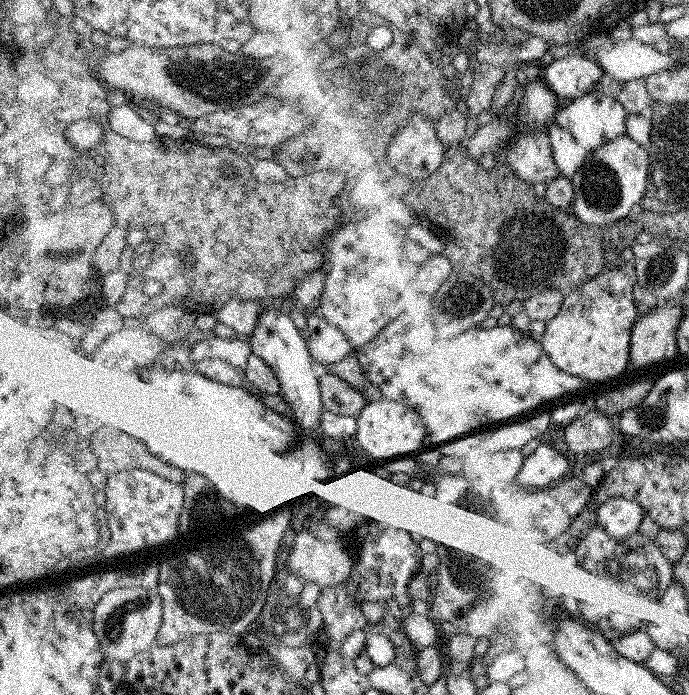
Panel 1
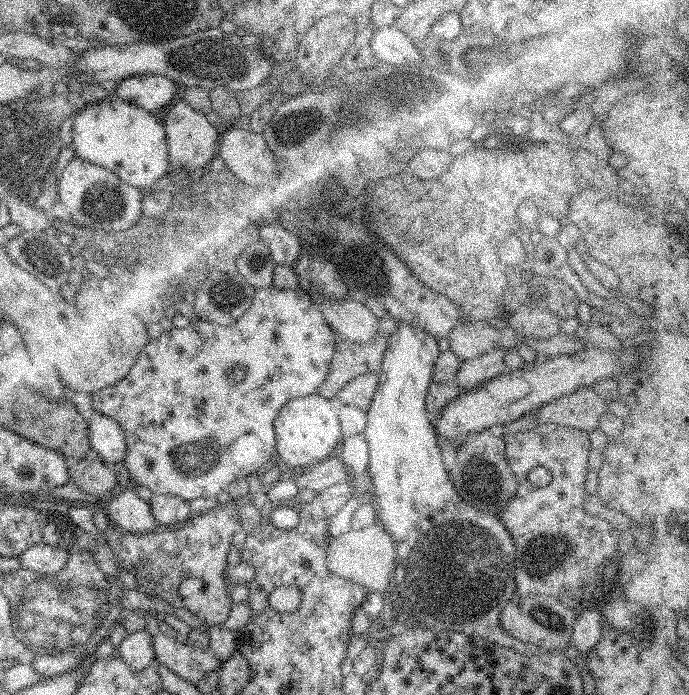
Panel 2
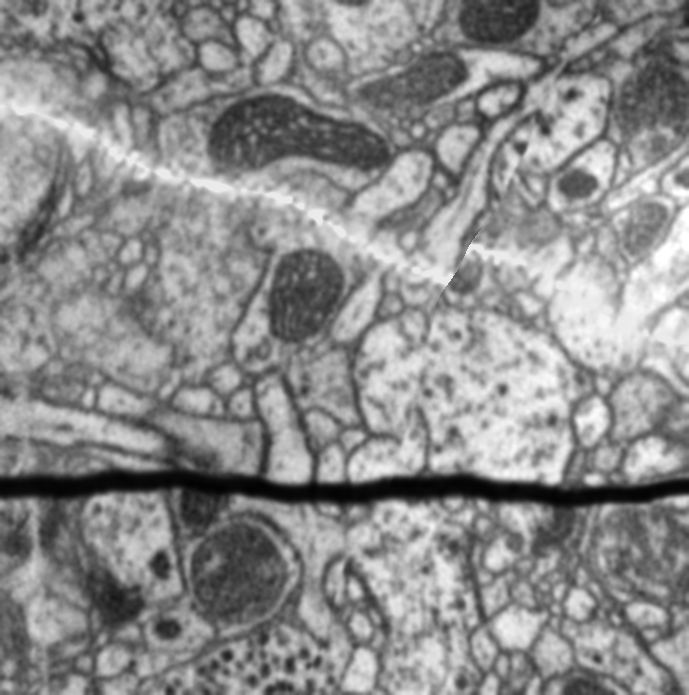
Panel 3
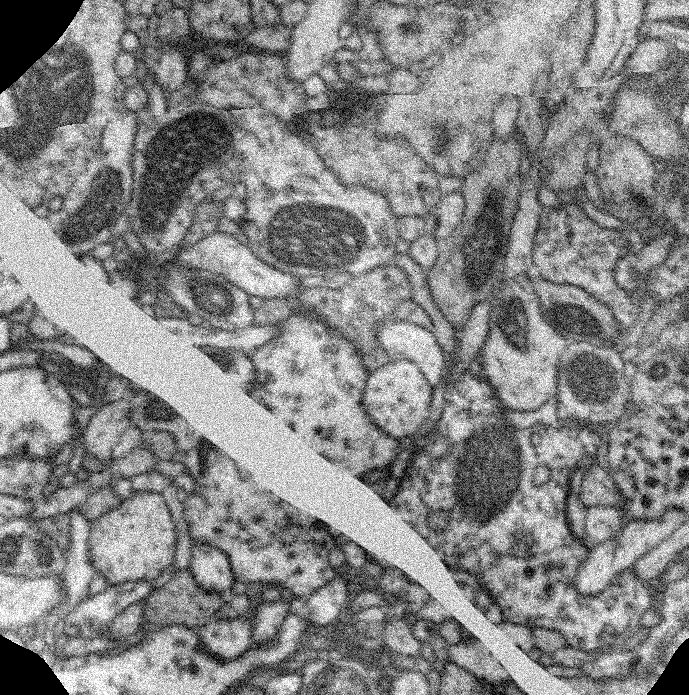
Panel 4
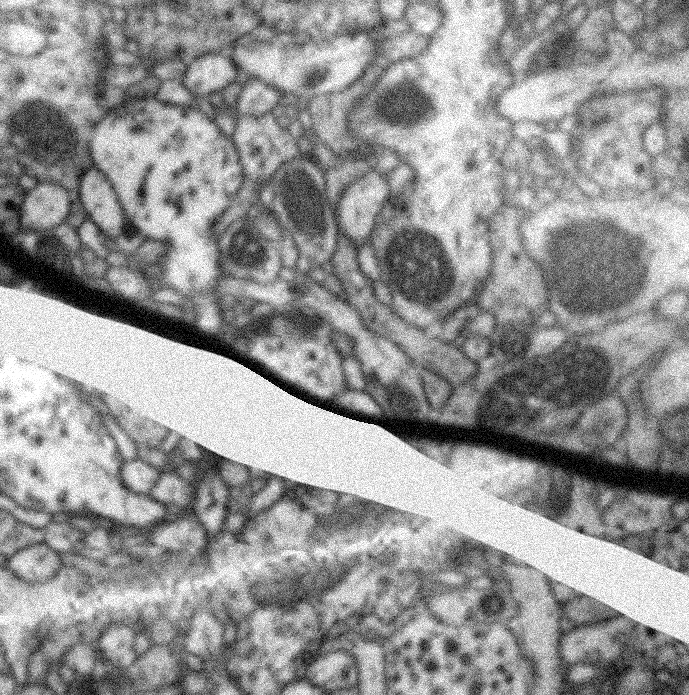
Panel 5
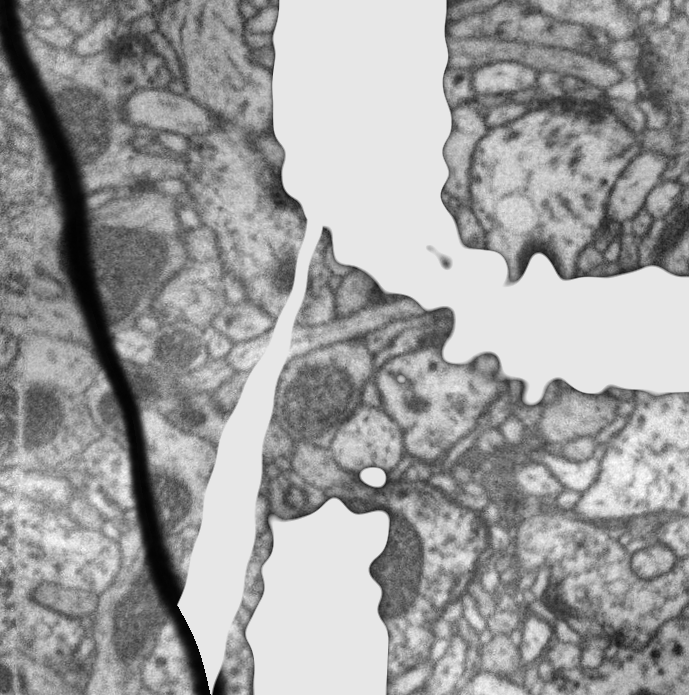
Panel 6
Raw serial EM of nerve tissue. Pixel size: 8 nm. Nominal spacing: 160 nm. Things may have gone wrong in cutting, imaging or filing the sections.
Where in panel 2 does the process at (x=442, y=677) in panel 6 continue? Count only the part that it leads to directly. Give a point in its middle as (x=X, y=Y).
(x=158, y=561)

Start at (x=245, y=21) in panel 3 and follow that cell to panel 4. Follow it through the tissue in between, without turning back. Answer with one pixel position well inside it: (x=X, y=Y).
(x=96, y=200)

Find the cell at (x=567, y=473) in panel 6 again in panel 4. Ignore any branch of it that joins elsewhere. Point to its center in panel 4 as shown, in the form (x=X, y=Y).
(x=226, y=641)

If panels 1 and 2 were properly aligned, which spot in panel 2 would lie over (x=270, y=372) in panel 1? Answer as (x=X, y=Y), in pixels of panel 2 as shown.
(x=427, y=371)

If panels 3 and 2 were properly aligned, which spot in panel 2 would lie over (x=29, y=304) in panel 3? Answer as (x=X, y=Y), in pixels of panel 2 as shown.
(x=648, y=245)

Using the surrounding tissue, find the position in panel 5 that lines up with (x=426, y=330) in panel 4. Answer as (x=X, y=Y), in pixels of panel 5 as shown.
(x=421, y=405)

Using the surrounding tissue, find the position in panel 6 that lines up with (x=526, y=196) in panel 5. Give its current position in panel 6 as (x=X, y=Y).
(x=160, y=204)

